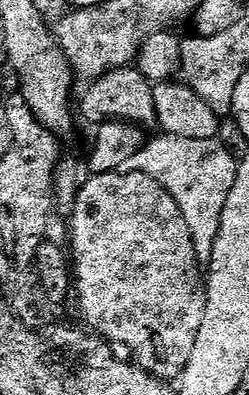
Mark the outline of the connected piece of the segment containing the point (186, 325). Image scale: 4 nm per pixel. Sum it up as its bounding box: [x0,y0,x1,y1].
[70,172,208,379]

